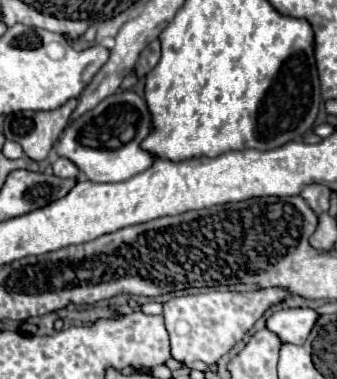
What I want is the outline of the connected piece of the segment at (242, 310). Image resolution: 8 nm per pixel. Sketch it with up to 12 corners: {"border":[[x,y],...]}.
{"border":[[284,287],[164,303],[176,361],[226,355]]}

